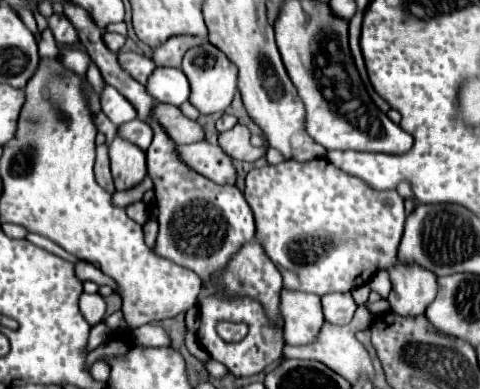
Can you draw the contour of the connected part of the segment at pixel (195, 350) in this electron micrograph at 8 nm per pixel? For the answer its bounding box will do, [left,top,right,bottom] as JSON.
[185,330,209,362]

